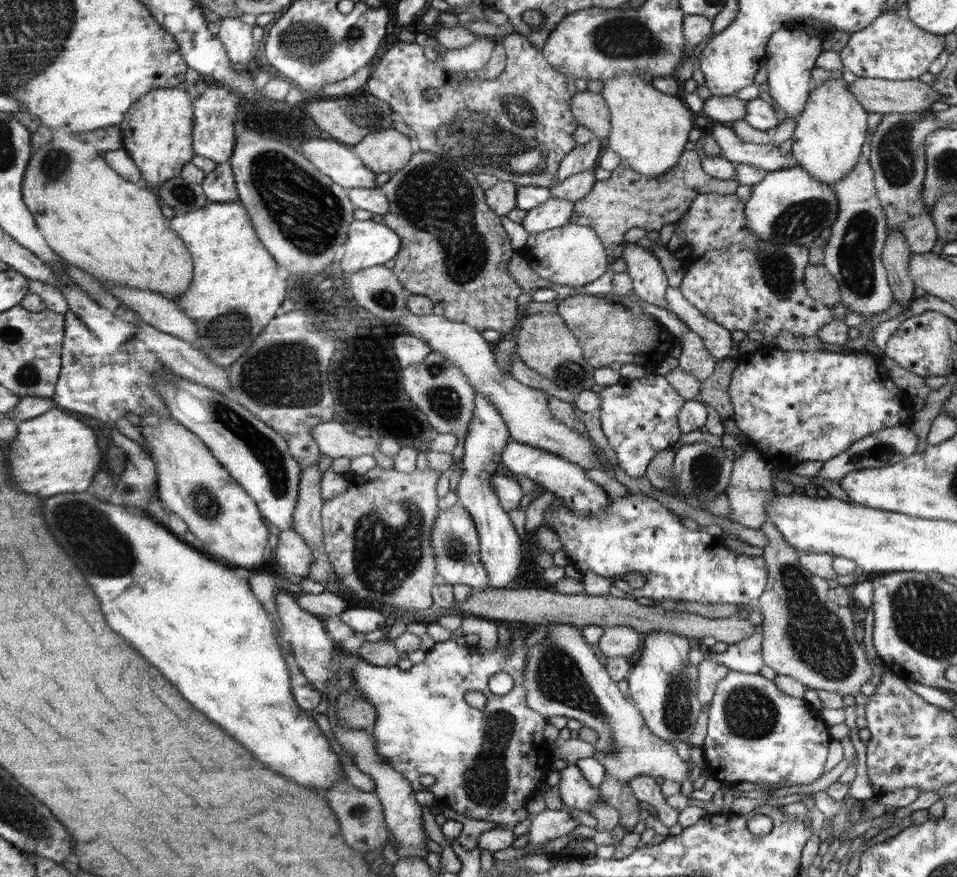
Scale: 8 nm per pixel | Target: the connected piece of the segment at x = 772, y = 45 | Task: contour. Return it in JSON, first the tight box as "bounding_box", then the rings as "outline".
{"bounding_box":[766,27,825,123],"outline":[[[782,27],[776,33],[771,35],[770,41],[767,43],[766,49],[766,68],[768,68],[768,86],[769,94],[780,109],[784,111],[776,111],[780,115],[781,123],[787,117],[797,118],[800,112],[804,110],[804,104],[807,104],[808,94],[810,92],[810,76],[812,76],[812,68],[816,66],[816,60],[824,51],[822,48],[825,37],[816,36],[816,44],[808,44],[812,38],[802,32],[802,28]]]}

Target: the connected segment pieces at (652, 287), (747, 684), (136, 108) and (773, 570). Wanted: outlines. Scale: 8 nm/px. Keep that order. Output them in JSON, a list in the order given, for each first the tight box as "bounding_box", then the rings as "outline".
[{"bounding_box":[621,242,670,311],"outline":[[[626,242],[621,260],[626,263],[626,275],[630,278],[630,288],[634,294],[643,301],[670,311],[667,300],[670,287],[655,254],[638,243]]]},{"bounding_box":[702,669,830,789],"outline":[[[730,669],[728,676],[724,677],[724,680],[720,681],[720,684],[716,687],[715,696],[710,702],[708,707],[708,735],[702,749],[706,762],[706,769],[709,772],[709,776],[715,778],[720,782],[729,782],[730,785],[736,785],[741,782],[754,782],[759,784],[779,784],[776,789],[786,786],[790,783],[790,786],[797,784],[812,784],[814,780],[818,780],[822,774],[824,774],[824,764],[826,764],[826,756],[828,756],[828,744],[830,744],[830,731],[826,730],[826,724],[822,722],[820,714],[808,704],[806,699],[800,700],[800,698],[794,698],[783,690],[779,689],[779,686],[773,680],[770,680],[760,673],[756,674],[744,674],[742,671],[736,671]]]},{"bounding_box":[121,87,194,193],"outline":[[[184,87],[154,88],[144,94],[131,109],[121,125],[123,148],[135,159],[143,172],[142,185],[158,193],[158,186],[180,175],[182,168],[192,161],[194,151],[194,110]]]},{"bounding_box":[756,523,874,695],"outline":[[[770,523],[761,527],[770,543],[764,547],[761,556],[768,564],[770,580],[767,589],[756,603],[764,620],[762,621],[762,658],[764,664],[773,669],[775,674],[783,674],[796,679],[808,689],[829,690],[838,694],[856,695],[862,684],[870,684],[870,676],[874,676],[874,664],[866,660],[864,650],[854,638],[854,614],[850,608],[844,608],[828,600],[828,580],[812,574],[812,571],[800,562],[800,551],[790,546],[783,535]]]}]

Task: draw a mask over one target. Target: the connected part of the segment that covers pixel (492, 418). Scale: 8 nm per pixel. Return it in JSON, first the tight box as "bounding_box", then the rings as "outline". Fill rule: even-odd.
{"bounding_box":[457,390,522,589],"outline":[[[476,390],[475,414],[468,424],[464,442],[462,458],[464,469],[458,484],[457,505],[469,510],[471,518],[475,519],[476,531],[480,540],[480,559],[483,560],[484,568],[488,570],[487,586],[490,589],[508,588],[518,578],[518,574],[520,574],[518,570],[520,570],[520,562],[522,562],[518,532],[514,530],[506,510],[496,497],[490,483],[491,477],[498,468],[498,462],[502,460],[500,454],[503,453],[510,437],[511,432],[508,430],[500,410],[496,410],[496,406]]]}

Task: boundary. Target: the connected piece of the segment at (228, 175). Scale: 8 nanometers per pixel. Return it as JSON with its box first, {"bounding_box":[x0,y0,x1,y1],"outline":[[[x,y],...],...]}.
{"bounding_box":[202,162,239,202],"outline":[[[229,162],[217,163],[202,181],[203,193],[211,202],[236,202],[239,200],[233,170]]]}

